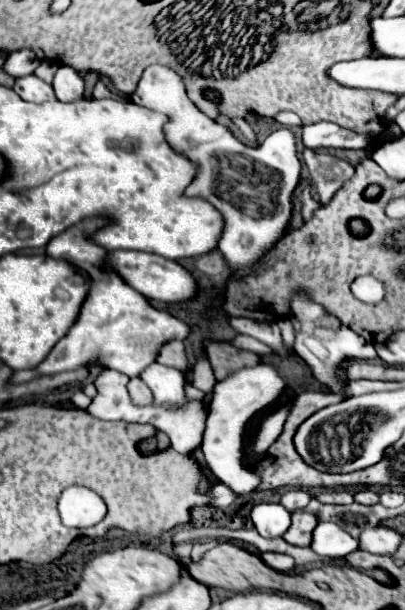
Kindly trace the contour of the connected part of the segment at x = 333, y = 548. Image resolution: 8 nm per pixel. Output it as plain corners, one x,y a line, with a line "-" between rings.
318,523
310,549
322,557
346,557
358,549
358,541
336,523

